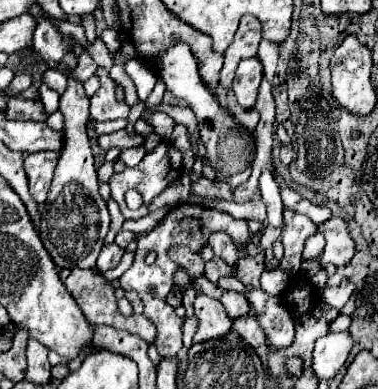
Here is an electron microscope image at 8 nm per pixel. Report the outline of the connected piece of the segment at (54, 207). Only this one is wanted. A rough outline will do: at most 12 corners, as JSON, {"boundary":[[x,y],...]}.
{"boundary":[[67,53],[63,149],[39,235],[59,269],[93,269],[109,231]]}

